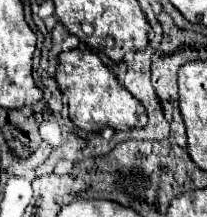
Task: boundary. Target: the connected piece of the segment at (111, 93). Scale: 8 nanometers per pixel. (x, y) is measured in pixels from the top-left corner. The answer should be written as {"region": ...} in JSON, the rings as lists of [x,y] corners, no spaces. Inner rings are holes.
{"region":[[[68,50],[58,56],[58,86],[68,98],[70,120],[86,132],[102,132],[104,128],[112,130],[134,130],[146,126],[144,106],[116,80],[116,76],[102,64],[102,60],[90,50]]]}

